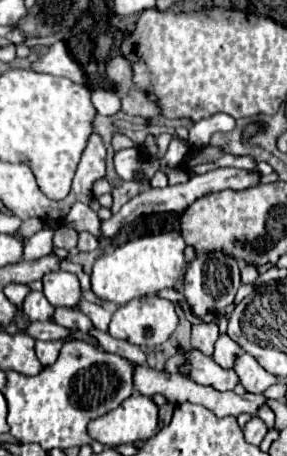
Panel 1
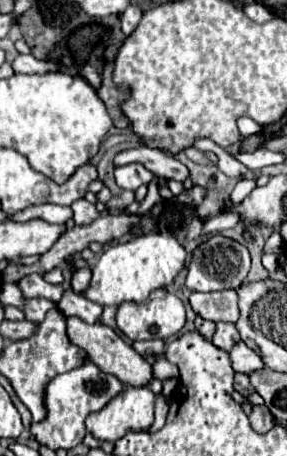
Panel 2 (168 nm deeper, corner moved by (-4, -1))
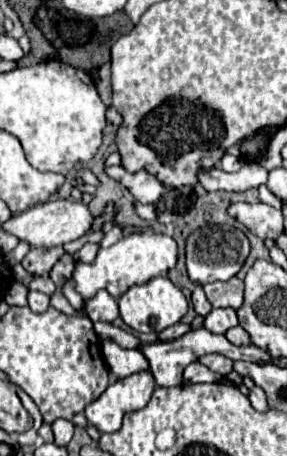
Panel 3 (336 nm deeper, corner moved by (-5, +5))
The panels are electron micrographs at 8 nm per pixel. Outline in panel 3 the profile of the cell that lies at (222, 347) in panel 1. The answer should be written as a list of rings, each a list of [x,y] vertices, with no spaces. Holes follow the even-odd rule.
[[[212,309],[208,317],[204,317],[204,327],[216,335],[224,335],[228,329],[238,325],[238,317],[234,309]]]

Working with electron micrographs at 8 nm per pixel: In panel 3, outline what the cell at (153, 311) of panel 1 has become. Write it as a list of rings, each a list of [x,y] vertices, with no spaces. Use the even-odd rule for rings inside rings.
[[[156,277],[148,281],[148,285],[134,285],[120,297],[118,305],[124,323],[138,333],[160,333],[162,329],[180,323],[180,319],[188,311],[188,301],[184,293],[168,277]]]

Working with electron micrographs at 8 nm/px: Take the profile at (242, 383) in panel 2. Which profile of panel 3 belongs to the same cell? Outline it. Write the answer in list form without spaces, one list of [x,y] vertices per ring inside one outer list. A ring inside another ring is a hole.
[[[204,355],[204,357],[200,357],[198,359],[202,365],[206,365],[208,369],[212,369],[212,371],[216,371],[216,373],[220,373],[222,377],[224,375],[228,375],[230,371],[232,371],[232,359],[228,359],[228,357],[224,357],[224,355]]]

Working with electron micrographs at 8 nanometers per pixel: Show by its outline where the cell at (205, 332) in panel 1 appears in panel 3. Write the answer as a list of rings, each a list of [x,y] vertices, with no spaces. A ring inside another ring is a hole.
[[[198,285],[198,287],[194,289],[194,293],[192,293],[192,307],[194,307],[194,311],[196,311],[198,315],[202,315],[202,317],[206,317],[206,315],[212,311],[212,307],[210,307],[210,303],[208,303],[208,299],[206,299],[206,295],[204,295],[204,291],[202,291],[200,285]]]

